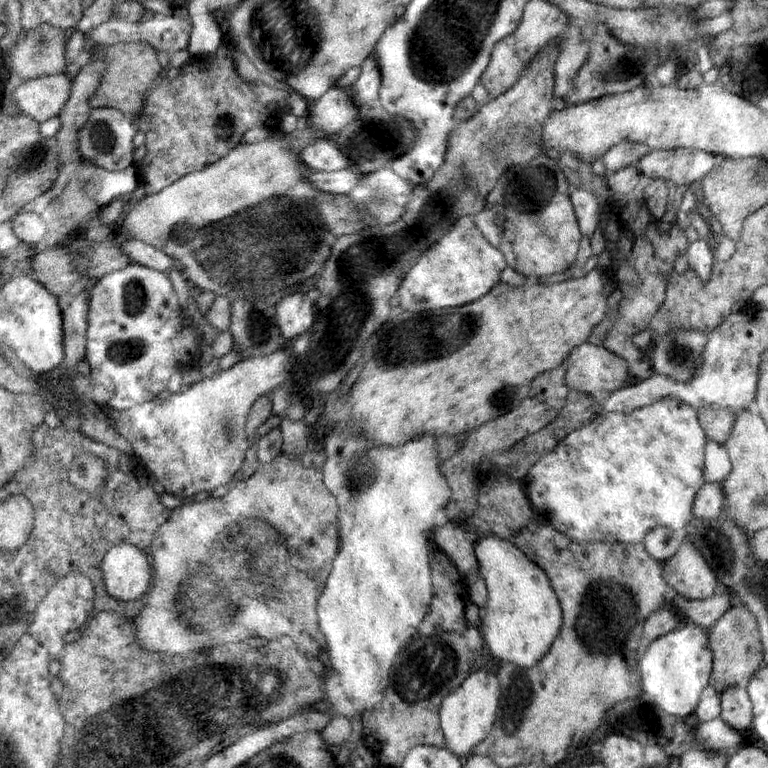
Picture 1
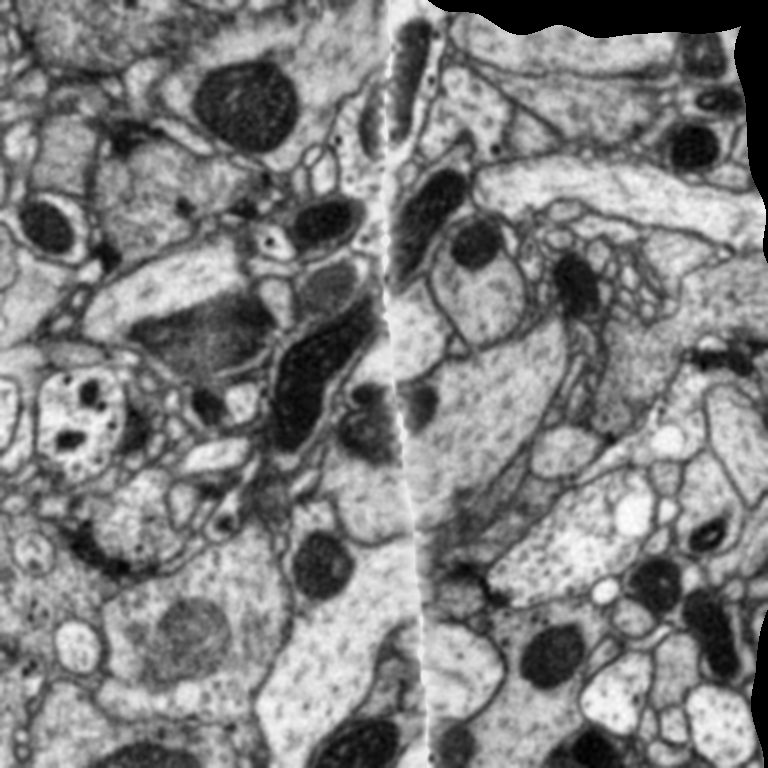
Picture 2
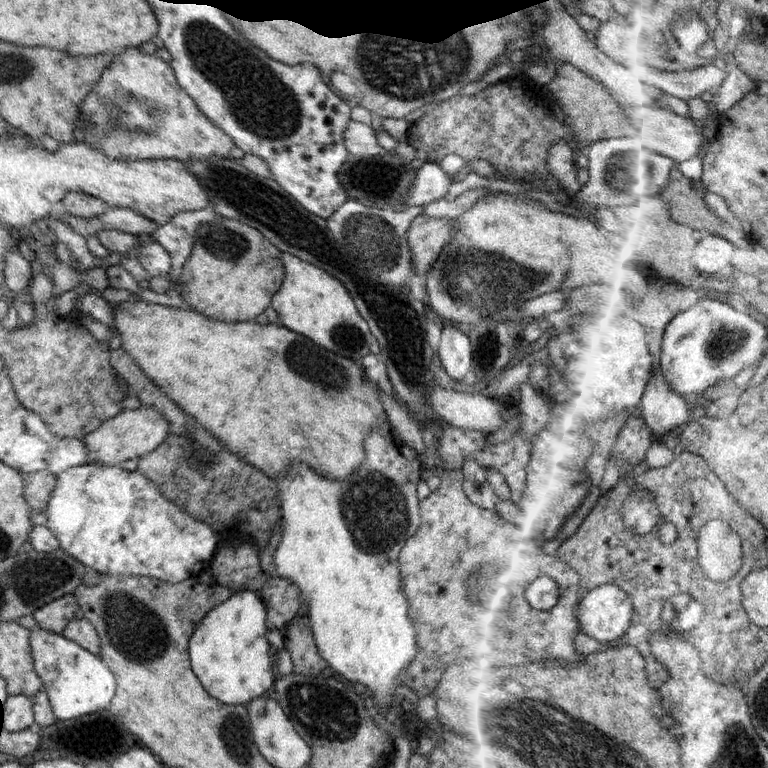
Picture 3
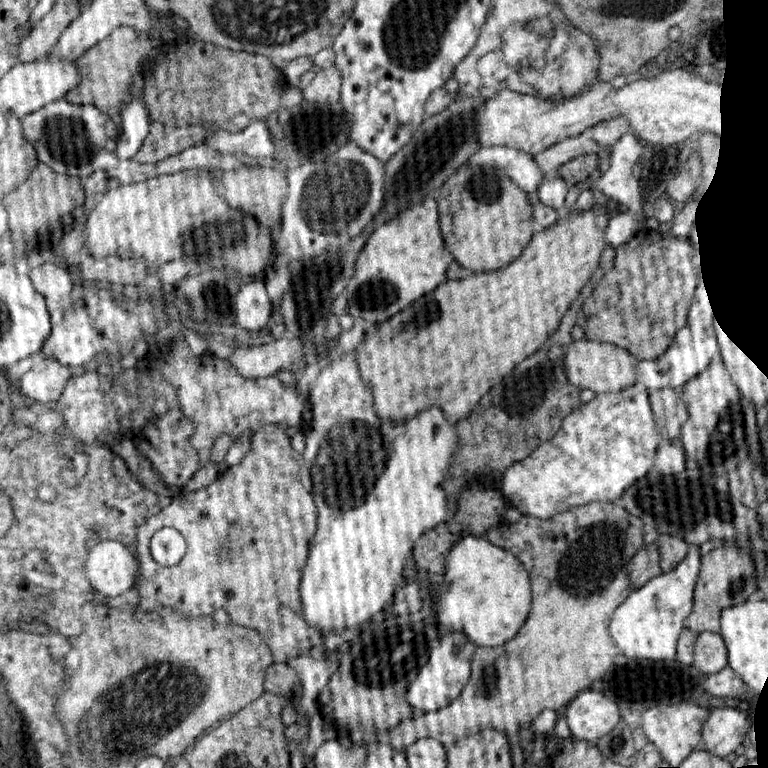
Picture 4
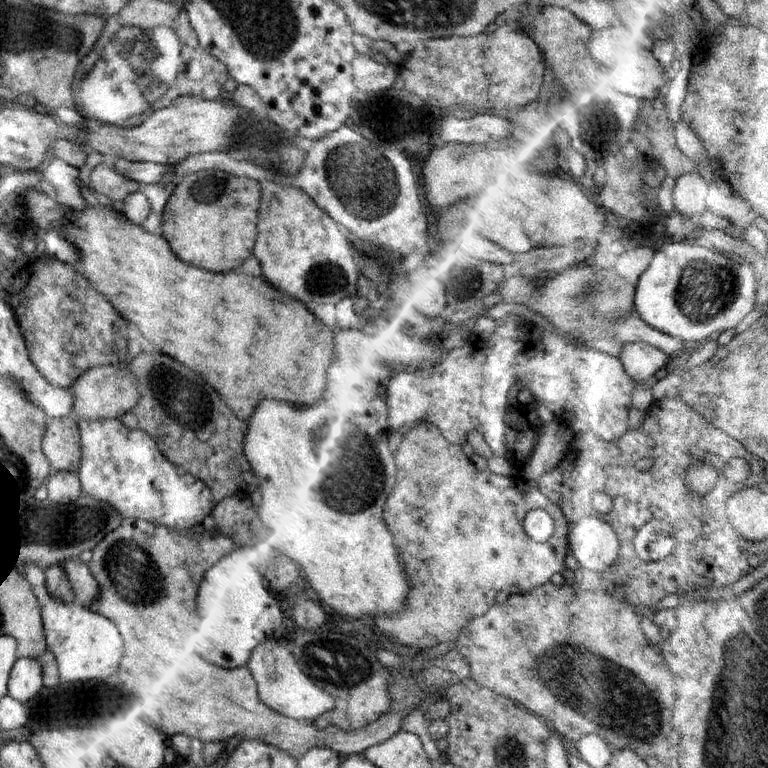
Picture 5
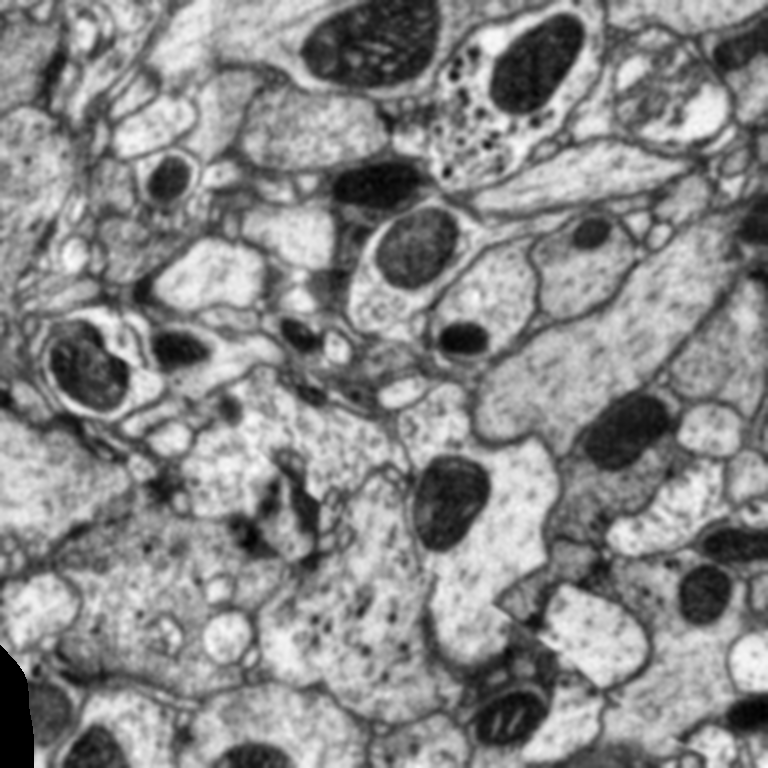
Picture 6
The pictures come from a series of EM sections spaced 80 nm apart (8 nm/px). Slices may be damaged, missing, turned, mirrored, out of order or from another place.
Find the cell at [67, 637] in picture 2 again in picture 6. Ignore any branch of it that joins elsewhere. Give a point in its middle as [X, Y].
[226, 637]

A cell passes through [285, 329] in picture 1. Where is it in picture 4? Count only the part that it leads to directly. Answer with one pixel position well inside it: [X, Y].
[254, 308]

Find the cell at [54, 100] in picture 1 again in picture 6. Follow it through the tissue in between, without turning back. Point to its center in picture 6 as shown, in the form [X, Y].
[163, 121]

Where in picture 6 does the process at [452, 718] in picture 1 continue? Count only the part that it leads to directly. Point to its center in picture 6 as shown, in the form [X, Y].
[577, 701]

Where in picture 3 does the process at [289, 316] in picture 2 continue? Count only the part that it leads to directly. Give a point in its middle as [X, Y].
[426, 236]

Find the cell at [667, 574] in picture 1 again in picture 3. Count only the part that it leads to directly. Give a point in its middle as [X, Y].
[51, 619]

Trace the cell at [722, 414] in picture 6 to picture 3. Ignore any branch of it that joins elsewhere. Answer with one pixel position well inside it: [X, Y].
[129, 435]

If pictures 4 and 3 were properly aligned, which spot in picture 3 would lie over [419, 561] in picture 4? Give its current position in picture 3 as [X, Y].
[292, 615]

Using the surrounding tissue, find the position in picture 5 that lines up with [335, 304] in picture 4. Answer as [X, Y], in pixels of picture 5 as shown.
[369, 287]

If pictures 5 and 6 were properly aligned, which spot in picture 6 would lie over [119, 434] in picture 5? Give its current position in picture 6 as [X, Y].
[688, 469]

